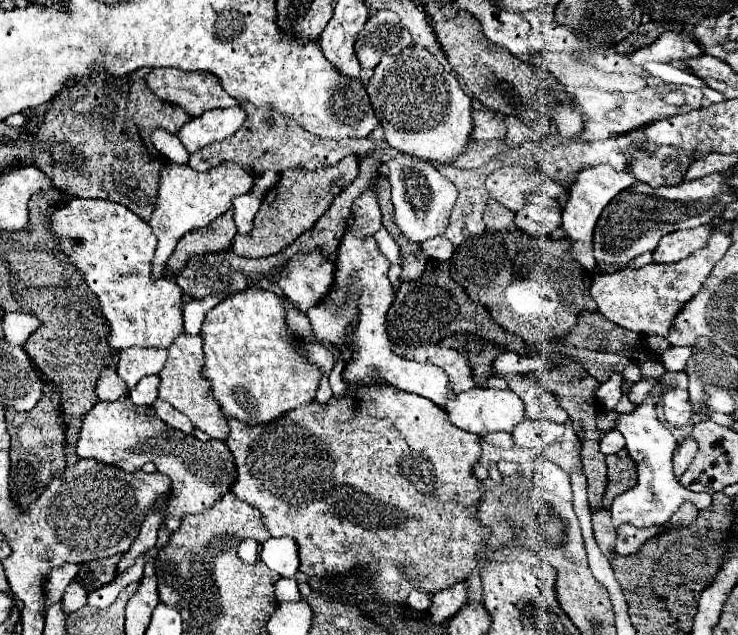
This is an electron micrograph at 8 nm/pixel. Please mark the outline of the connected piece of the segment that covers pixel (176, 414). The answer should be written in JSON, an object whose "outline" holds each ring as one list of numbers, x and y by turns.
{"outline":[[156,399,156,403,154,403,154,409,156,409,156,415,158,417,162,417,162,421,166,421,170,427,174,427,174,429,182,429,184,433,192,433,192,423,190,423,190,419,186,417,186,415,182,415,180,411,176,411,170,403,166,403,166,401,162,401,162,399]]}

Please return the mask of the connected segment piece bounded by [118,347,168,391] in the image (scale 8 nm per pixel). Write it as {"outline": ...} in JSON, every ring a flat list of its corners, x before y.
{"outline":[[130,347,120,353,120,363,118,363,118,373,128,385,128,391,135,386,144,375,152,375,162,369,162,359,166,359,164,349,140,349,140,347]]}

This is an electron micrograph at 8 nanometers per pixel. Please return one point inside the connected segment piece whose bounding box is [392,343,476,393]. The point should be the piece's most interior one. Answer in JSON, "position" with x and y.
{"position":[456,367]}

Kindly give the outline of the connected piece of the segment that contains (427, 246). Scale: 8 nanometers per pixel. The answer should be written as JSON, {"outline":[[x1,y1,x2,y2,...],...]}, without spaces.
{"outline":[[444,235,430,239,430,241,422,243,420,247,428,259,438,259,438,261,448,261,452,257,452,251,454,251,454,245]]}

